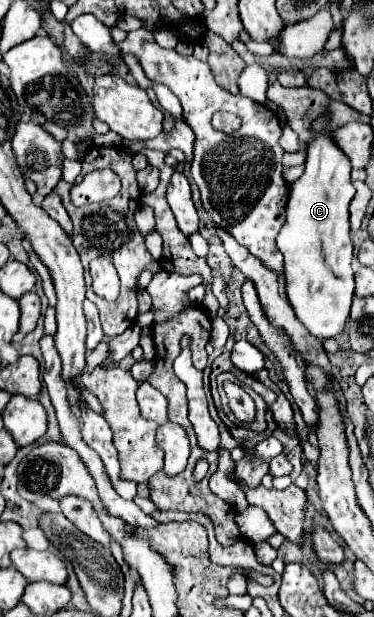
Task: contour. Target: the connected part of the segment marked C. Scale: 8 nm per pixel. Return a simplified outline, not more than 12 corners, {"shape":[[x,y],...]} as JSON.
{"shape":[[324,128],[290,184],[288,300],[320,340],[350,318],[350,162]]}

